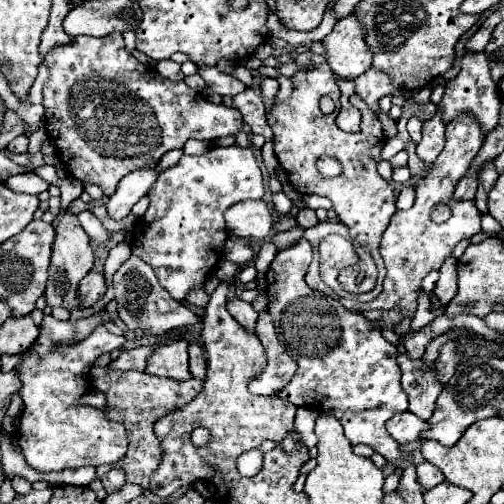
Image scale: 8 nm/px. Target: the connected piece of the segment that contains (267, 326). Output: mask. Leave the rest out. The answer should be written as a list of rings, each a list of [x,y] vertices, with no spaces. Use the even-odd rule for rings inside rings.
[[[263,312],[257,320],[257,336],[267,352],[267,368],[255,380],[251,380],[251,392],[261,396],[277,396],[285,388],[297,370],[295,360],[287,354],[283,344],[275,336],[271,314]]]

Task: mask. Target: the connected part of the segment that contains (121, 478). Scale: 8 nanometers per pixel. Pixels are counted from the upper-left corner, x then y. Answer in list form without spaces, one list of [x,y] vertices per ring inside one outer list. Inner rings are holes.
[[[113,466],[113,468],[101,478],[101,482],[103,482],[103,486],[105,486],[107,492],[119,490],[119,488],[125,484],[125,472],[123,472],[123,468]]]

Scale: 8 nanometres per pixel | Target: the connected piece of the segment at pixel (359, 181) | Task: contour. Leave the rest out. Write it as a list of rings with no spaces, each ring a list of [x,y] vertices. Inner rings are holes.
[[[327,64],[295,72],[291,76],[291,84],[293,84],[291,96],[285,102],[275,100],[267,112],[267,122],[273,130],[275,156],[277,156],[279,164],[285,168],[291,186],[299,194],[305,194],[305,192],[319,194],[319,196],[327,196],[333,202],[333,210],[337,212],[337,218],[349,228],[351,238],[355,238],[355,242],[359,242],[363,246],[363,250],[375,258],[375,264],[379,268],[377,286],[367,294],[349,294],[343,288],[339,288],[339,282],[325,282],[325,284],[329,288],[333,288],[343,298],[357,300],[357,302],[371,302],[381,292],[381,284],[385,278],[385,264],[379,254],[379,242],[381,242],[385,228],[391,222],[391,216],[397,210],[391,184],[377,174],[377,164],[381,162],[381,150],[385,144],[385,134],[381,130],[381,122],[367,106],[363,106],[363,100],[359,100],[359,96],[351,96],[351,104],[357,106],[361,112],[361,130],[355,134],[347,134],[337,128],[335,116],[341,108],[341,104],[339,104],[341,92],[339,92],[339,88],[335,84],[335,76],[333,76],[331,68],[327,68]],[[321,96],[329,96],[335,102],[337,108],[333,114],[327,114],[327,116],[321,114],[321,110],[319,110]],[[321,156],[337,158],[343,164],[343,172],[333,180],[325,180],[315,168],[315,162]]]

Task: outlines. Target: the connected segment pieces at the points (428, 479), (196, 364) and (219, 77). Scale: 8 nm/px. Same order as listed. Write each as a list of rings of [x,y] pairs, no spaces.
[[[423,462],[423,464],[417,466],[417,480],[419,480],[419,484],[421,484],[425,490],[431,490],[431,488],[435,488],[437,484],[445,482],[445,476],[443,476],[443,472],[441,472],[437,466],[433,466],[431,462]]]
[[[189,344],[189,368],[191,368],[193,378],[199,378],[199,380],[205,378],[207,360],[205,360],[203,348],[199,344]]]
[[[199,68],[199,74],[207,82],[207,86],[221,96],[237,96],[247,88],[243,82],[239,82],[231,74],[221,72],[219,68]]]

